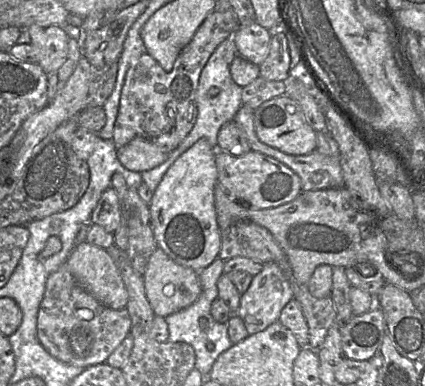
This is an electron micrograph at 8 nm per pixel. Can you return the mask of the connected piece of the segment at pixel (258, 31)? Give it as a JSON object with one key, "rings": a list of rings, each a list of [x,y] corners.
{"rings":[[[256,21],[246,26],[239,26],[232,38],[238,53],[246,60],[259,66],[268,56],[271,31]]]}

